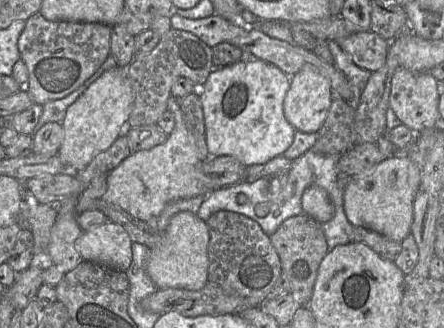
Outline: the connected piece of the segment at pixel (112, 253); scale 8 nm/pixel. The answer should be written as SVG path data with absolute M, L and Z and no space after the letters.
M110 219L81 233L75 243L83 260L126 272L132 262L132 241L126 230Z

